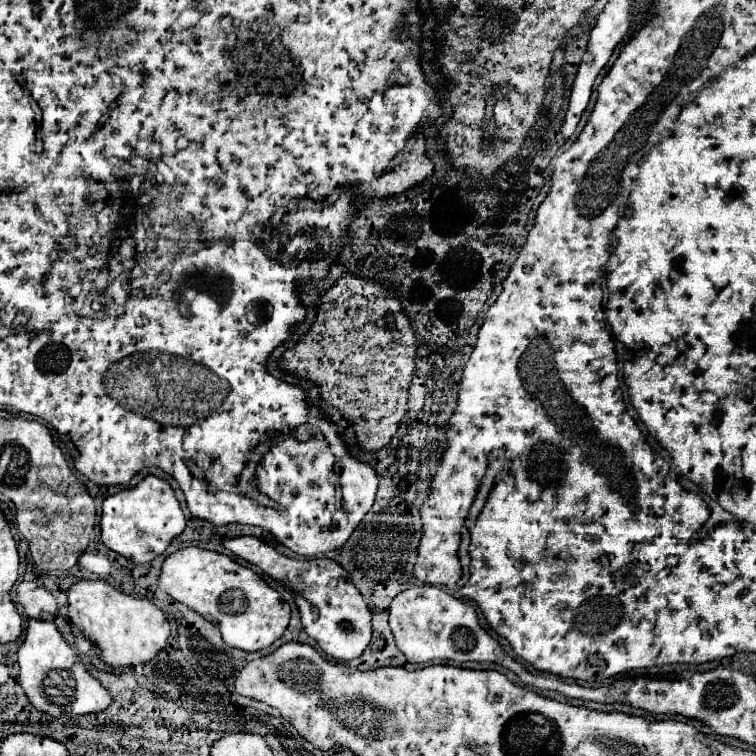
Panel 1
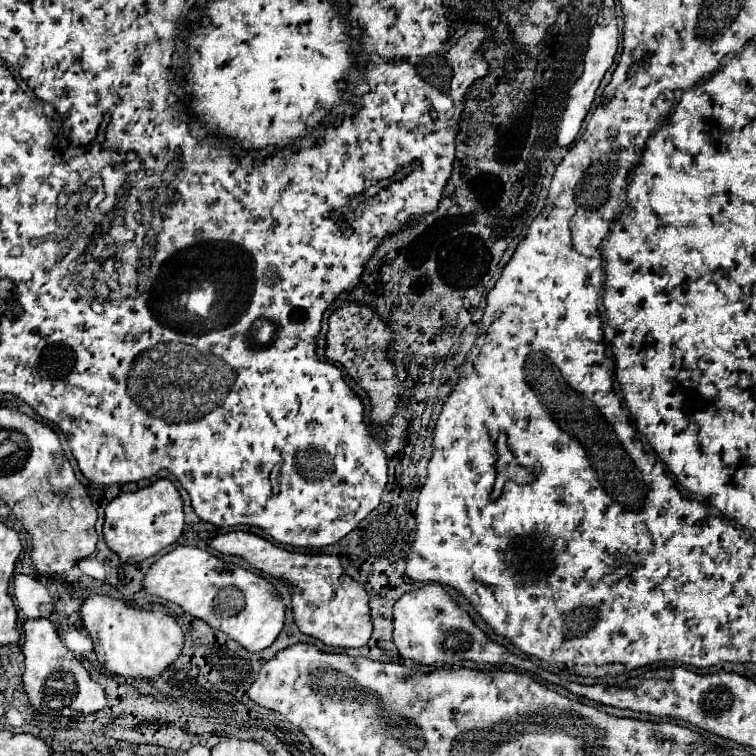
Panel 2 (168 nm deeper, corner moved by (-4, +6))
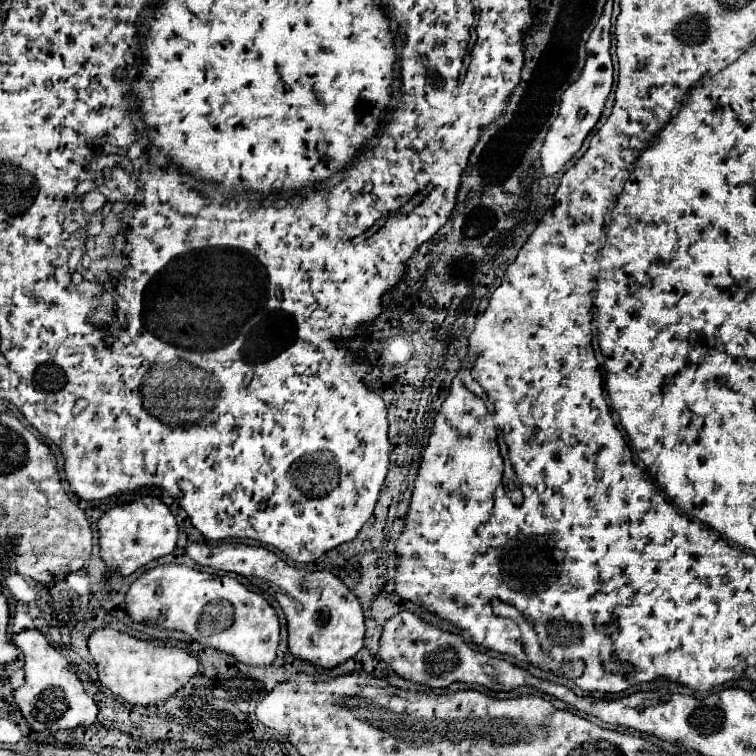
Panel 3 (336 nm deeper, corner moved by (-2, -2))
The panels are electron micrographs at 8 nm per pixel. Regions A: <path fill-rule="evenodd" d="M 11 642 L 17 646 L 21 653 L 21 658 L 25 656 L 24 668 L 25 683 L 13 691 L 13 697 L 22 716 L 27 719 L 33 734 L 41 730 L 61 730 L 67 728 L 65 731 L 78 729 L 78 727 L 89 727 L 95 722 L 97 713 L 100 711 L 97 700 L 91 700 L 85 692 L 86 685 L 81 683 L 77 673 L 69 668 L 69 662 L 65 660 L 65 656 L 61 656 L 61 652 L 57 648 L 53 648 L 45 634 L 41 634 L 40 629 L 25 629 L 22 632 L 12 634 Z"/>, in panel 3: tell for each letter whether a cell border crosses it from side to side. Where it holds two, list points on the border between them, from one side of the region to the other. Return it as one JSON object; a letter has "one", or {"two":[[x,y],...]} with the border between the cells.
{"A":"one"}

